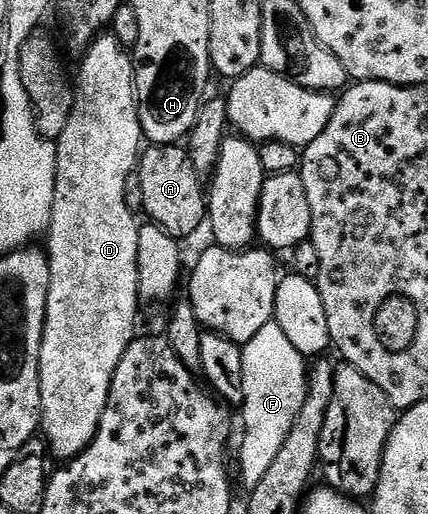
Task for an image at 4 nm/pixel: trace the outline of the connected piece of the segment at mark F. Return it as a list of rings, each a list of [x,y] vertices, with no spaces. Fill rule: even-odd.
[[[271,322],[256,334],[247,344],[242,345],[244,354],[244,402],[240,405],[242,424],[246,433],[242,436],[242,457],[238,460],[238,476],[243,489],[256,487],[260,478],[272,466],[284,438],[292,430],[296,418],[306,401],[308,387],[308,360],[288,342],[284,330]]]

